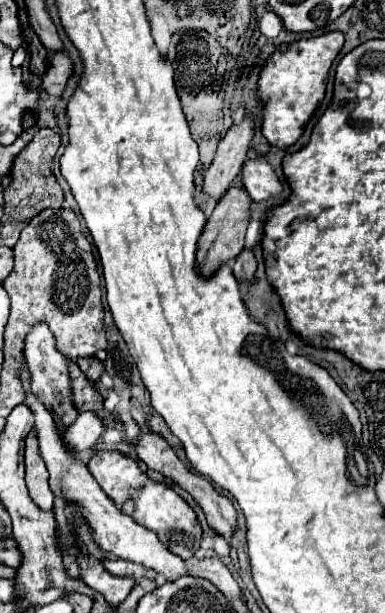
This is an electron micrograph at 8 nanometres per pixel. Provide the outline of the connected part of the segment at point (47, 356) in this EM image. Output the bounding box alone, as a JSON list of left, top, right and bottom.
[24,322,72,434]

